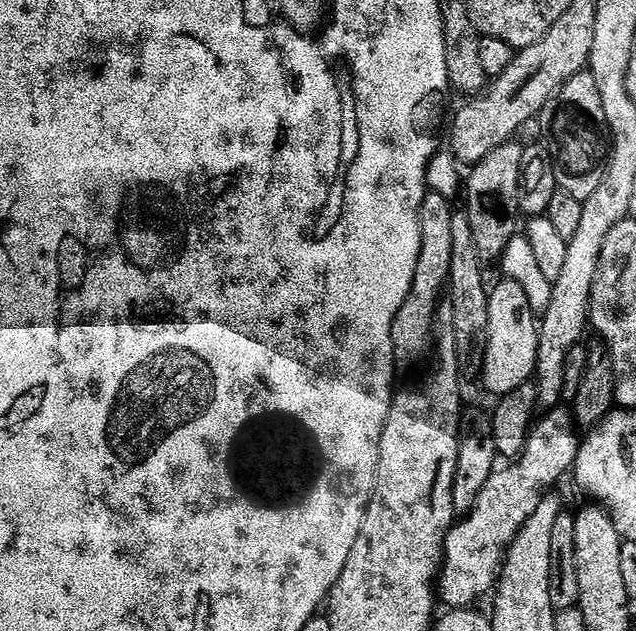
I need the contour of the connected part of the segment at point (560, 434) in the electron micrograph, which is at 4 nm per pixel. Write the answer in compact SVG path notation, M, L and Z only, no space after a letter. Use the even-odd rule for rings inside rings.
M560 404L546 411L532 425L522 454L510 463L511 470L496 469L489 480L485 480L485 488L481 488L475 507L447 533L443 545L444 563L437 580L437 594L444 607L453 610L474 607L478 598L487 593L488 597L496 589L512 540L529 516L537 512L537 504L541 504L543 497L552 493L566 474L568 477L574 471L581 430L574 413L565 407Z

